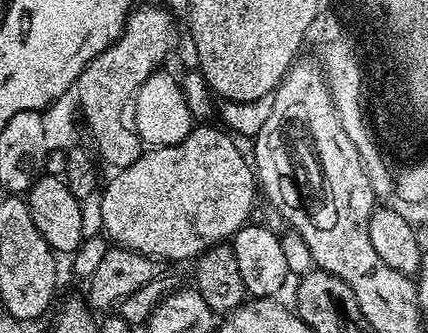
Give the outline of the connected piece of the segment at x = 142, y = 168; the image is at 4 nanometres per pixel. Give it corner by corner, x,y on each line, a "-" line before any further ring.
197,125
189,136
175,145
142,150
131,165
120,168
117,176
100,192
101,223
104,234
126,251
138,251
154,261
161,259
196,260
207,249
232,240
240,227
250,222
259,191
250,160
237,148
238,140
220,126

